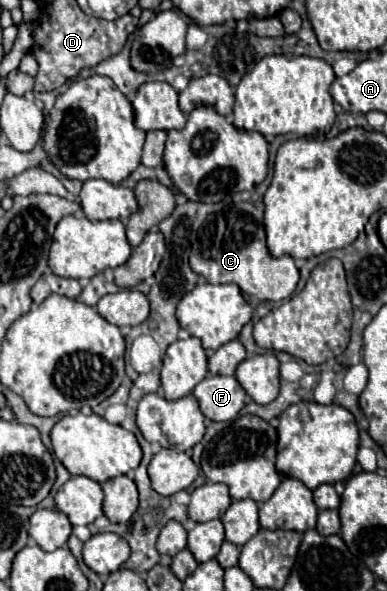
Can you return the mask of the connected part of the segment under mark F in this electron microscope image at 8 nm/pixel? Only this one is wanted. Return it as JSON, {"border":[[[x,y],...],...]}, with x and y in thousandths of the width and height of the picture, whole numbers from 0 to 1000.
{"border":[[[532,636],[501,653],[496,667],[506,670],[522,701],[553,714],[605,711],[636,677],[636,663],[605,636]]]}

